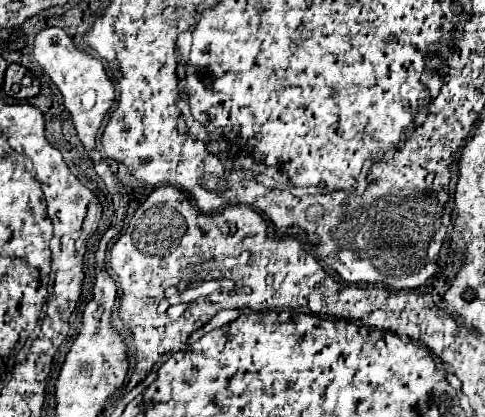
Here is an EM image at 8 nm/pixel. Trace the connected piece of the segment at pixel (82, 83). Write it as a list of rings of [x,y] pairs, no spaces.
[[[45,28],[35,38],[35,60],[41,64],[45,74],[55,82],[55,86],[63,94],[63,104],[69,110],[77,136],[87,152],[95,150],[95,138],[101,128],[101,122],[105,114],[109,112],[113,100],[115,100],[115,88],[111,80],[105,74],[105,68],[99,58],[93,58],[91,54],[77,50],[71,36],[61,28]]]

